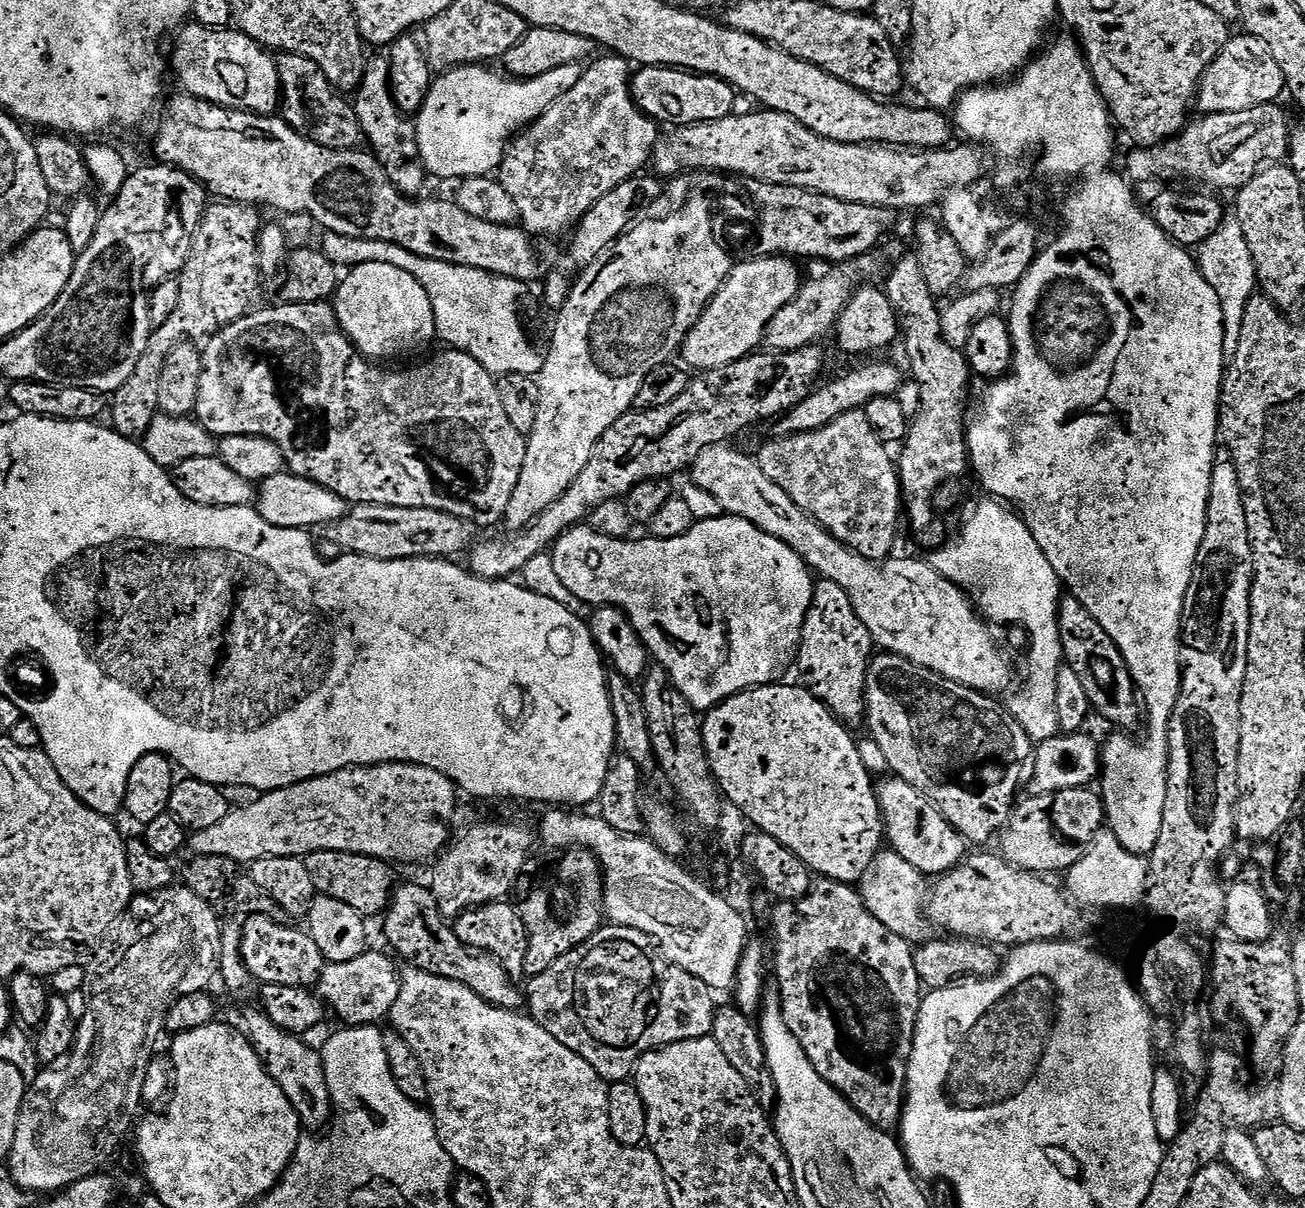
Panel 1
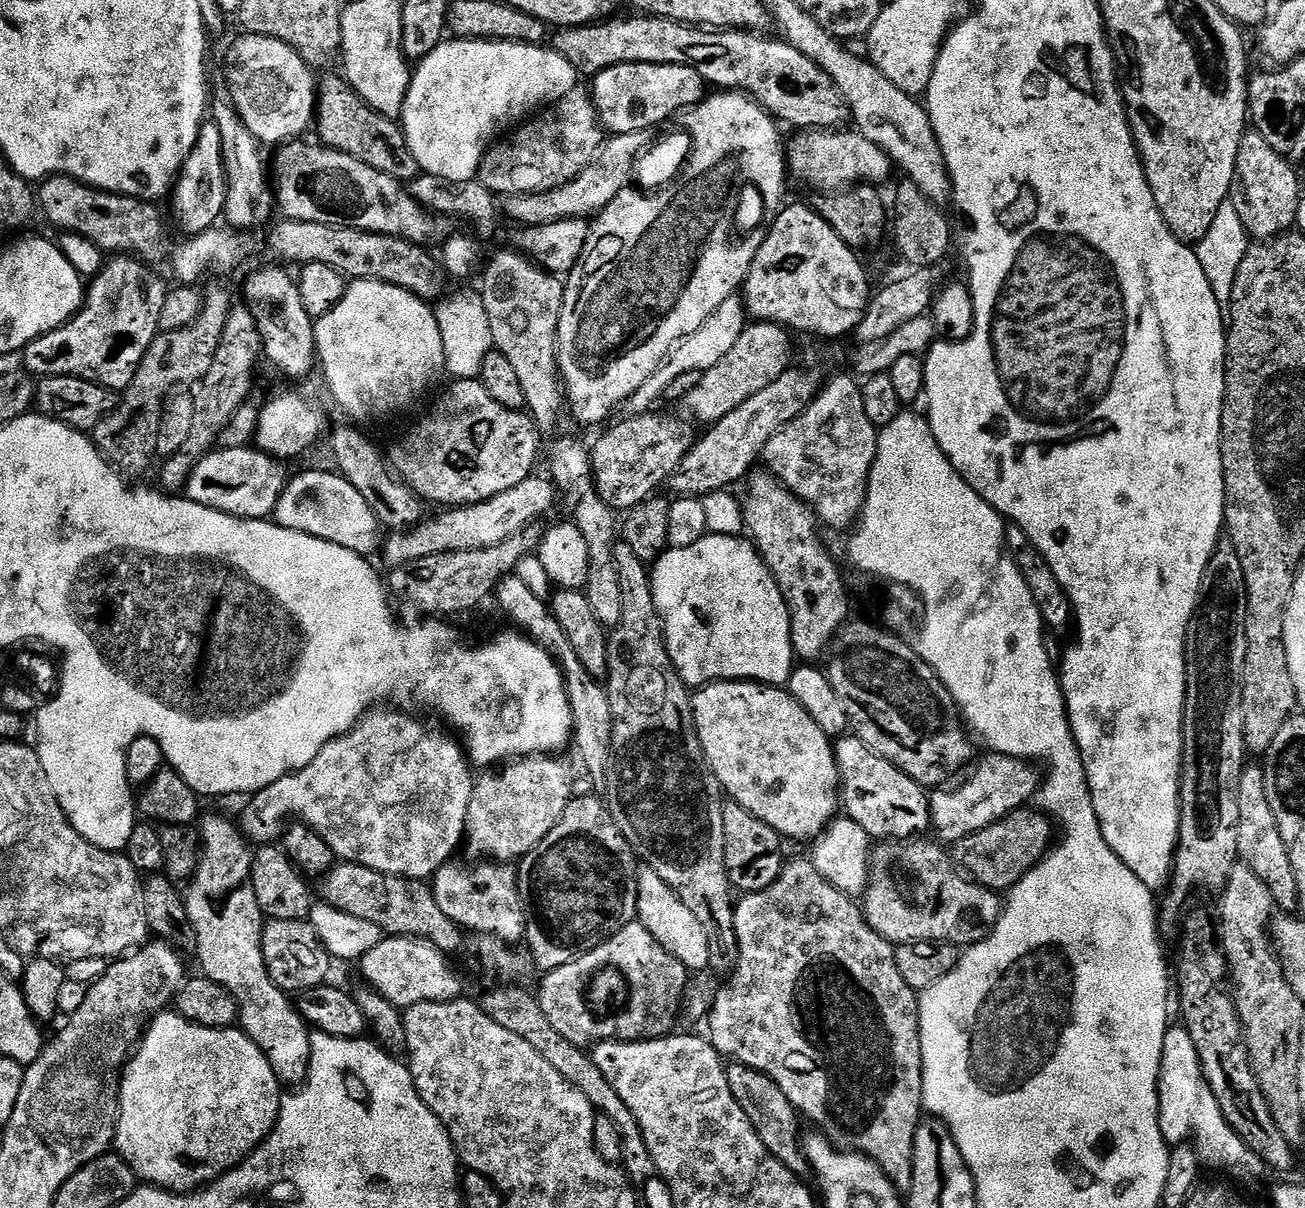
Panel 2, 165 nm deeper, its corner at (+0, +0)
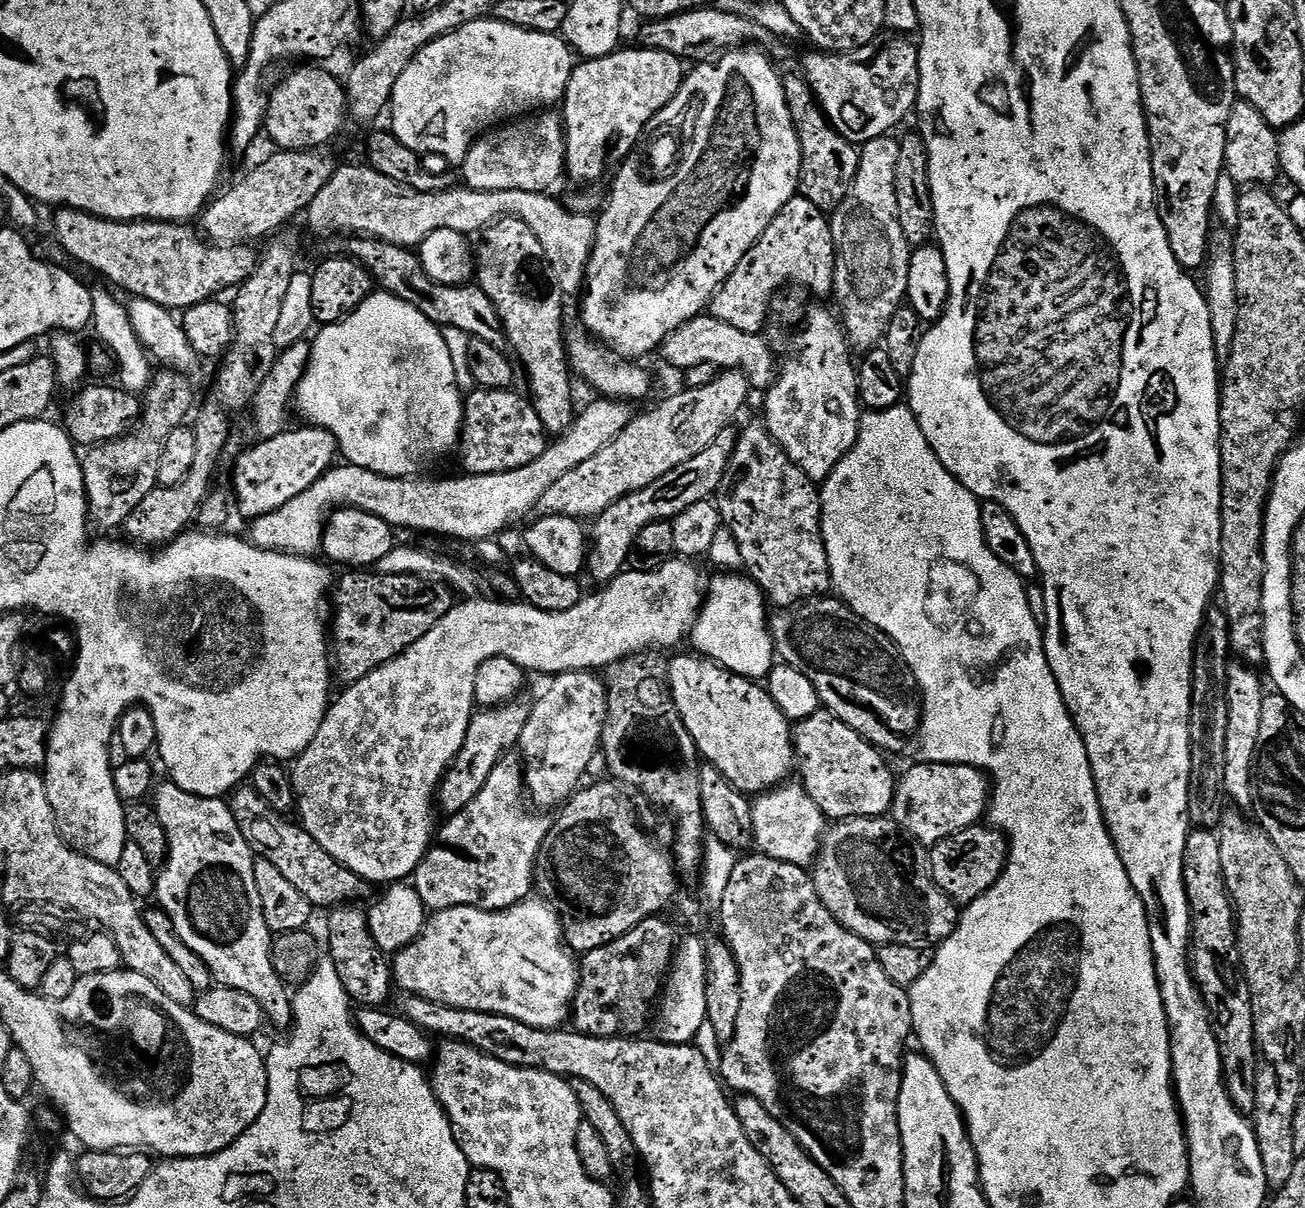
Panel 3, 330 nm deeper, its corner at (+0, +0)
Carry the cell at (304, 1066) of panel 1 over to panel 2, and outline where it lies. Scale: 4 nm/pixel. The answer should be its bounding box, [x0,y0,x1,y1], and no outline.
[186,815,312,1086]

